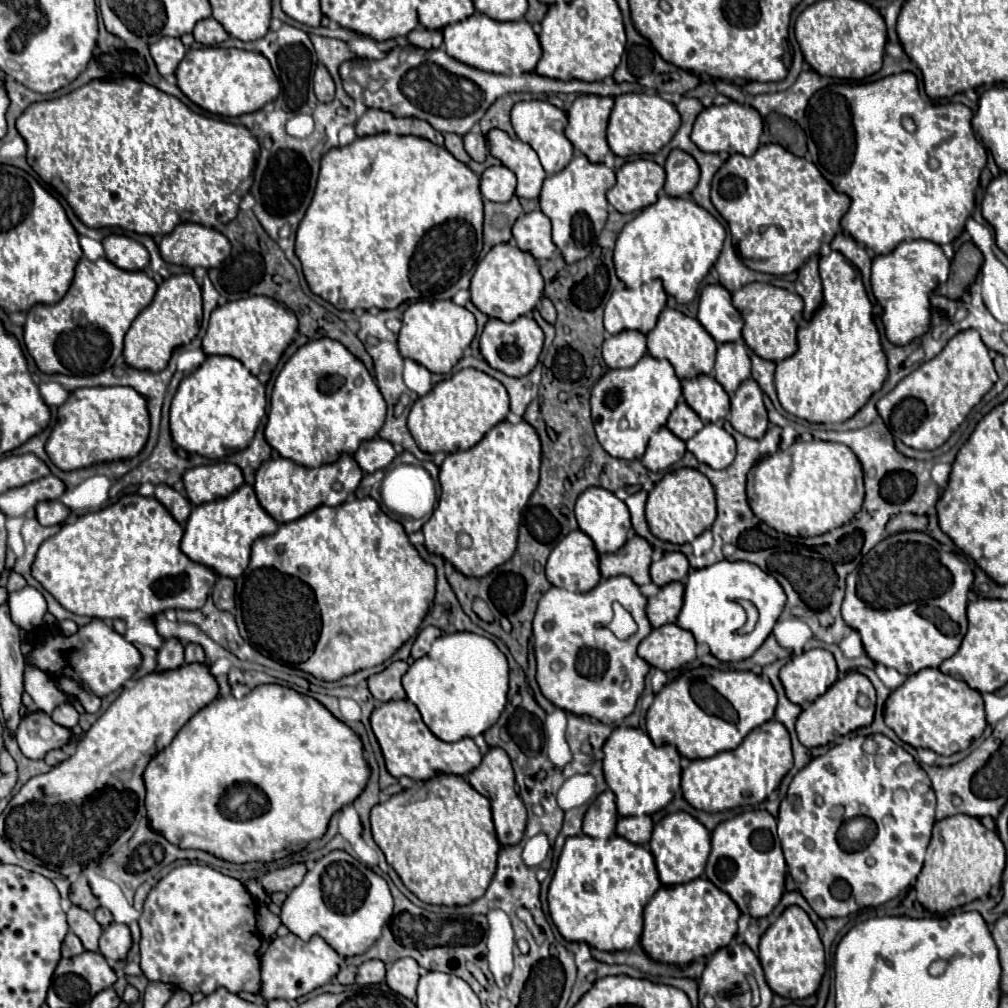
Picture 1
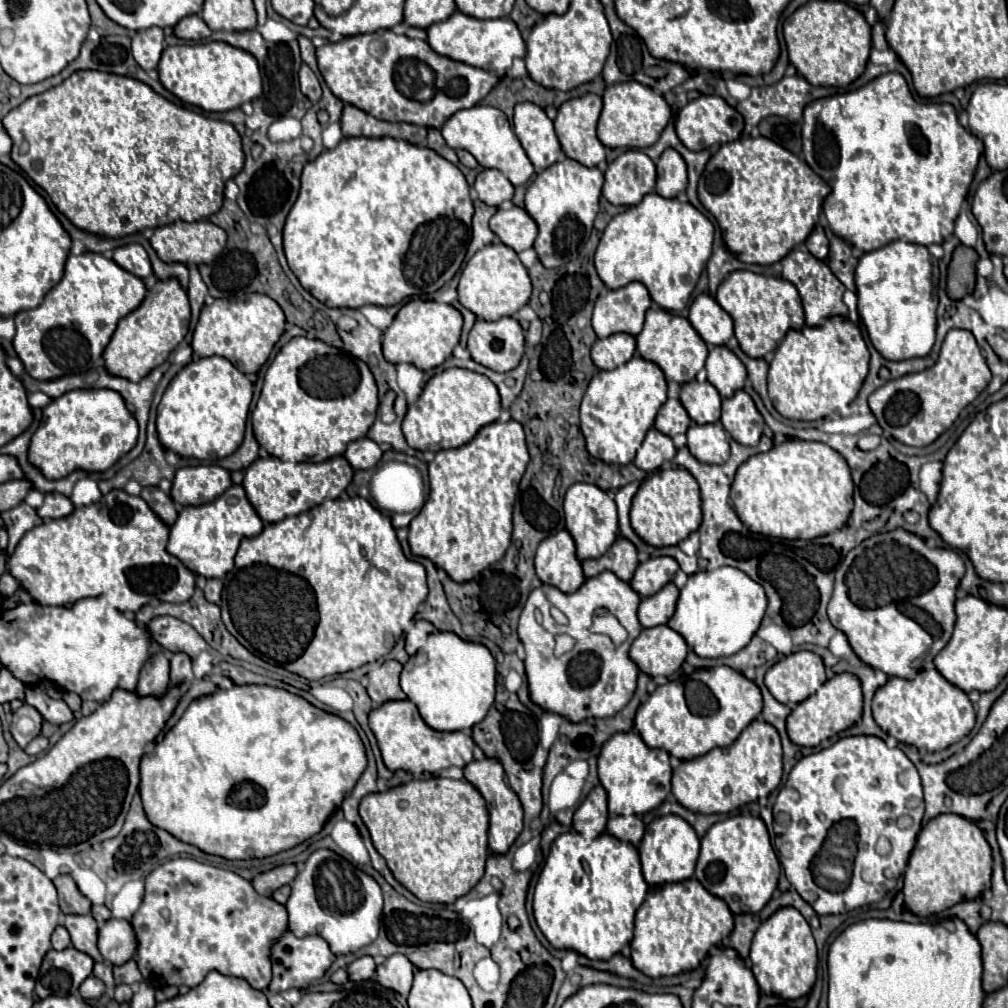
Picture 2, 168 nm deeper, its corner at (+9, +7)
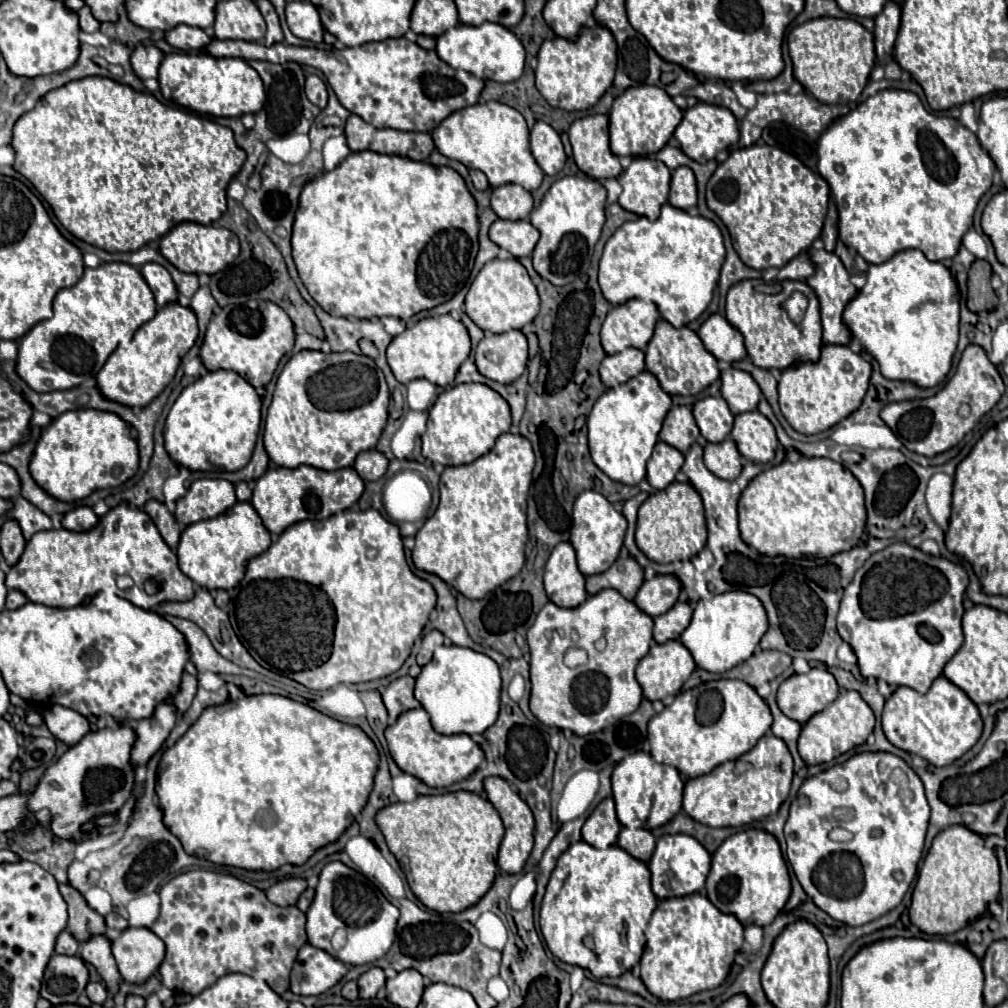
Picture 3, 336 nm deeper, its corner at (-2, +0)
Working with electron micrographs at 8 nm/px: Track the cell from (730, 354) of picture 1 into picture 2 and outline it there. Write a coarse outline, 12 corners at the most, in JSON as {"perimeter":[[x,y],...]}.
{"perimeter":[[726,345],[706,359],[708,381],[722,397],[744,387],[746,369]]}

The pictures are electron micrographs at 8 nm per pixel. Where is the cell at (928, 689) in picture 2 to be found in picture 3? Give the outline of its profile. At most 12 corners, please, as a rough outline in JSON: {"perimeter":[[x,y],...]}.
{"perimeter":[[939,676],[927,694],[899,686],[887,740],[947,766],[981,736],[969,696]]}

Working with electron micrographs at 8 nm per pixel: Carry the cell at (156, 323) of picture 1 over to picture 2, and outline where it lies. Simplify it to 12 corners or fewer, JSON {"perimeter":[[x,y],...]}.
{"perimeter":[[176,277],[120,319],[106,369],[140,381],[188,333]]}

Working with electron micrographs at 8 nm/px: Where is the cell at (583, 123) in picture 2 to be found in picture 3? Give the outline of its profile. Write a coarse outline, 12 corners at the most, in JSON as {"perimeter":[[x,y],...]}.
{"perimeter":[[585,116],[571,124],[575,164],[605,180],[621,174],[609,150],[609,118]]}

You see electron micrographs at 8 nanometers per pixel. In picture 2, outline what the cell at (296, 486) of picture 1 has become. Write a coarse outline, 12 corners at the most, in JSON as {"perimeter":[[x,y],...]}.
{"perimeter":[[260,457],[242,487],[276,523],[336,499],[354,469],[344,457]]}

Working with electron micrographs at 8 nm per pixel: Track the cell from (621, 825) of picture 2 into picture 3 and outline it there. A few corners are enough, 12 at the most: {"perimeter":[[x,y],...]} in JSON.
{"perimeter":[[621,828],[619,846],[647,864],[655,838],[645,828]]}

